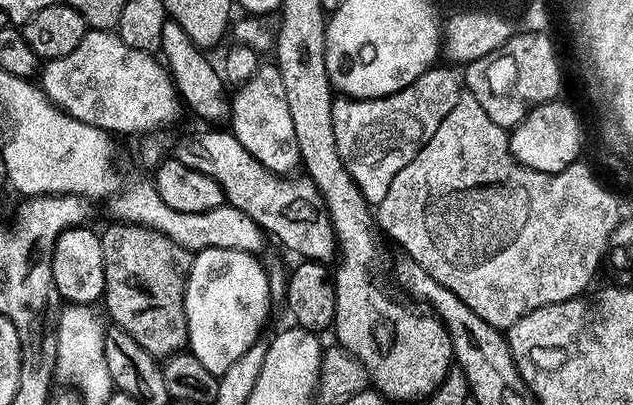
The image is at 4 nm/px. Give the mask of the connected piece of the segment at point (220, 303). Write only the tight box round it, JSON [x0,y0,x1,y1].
[184,249,270,375]

